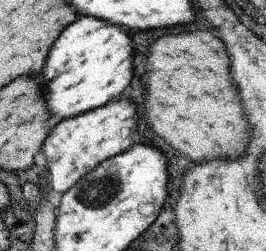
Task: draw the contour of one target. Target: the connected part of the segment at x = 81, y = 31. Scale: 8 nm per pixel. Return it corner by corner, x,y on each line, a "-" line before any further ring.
81,16
70,23
53,44
41,75
37,77
42,85
42,94
50,114
57,119
70,118
81,112
105,105
125,91
133,78
133,55
136,51
131,43
129,29
111,23
97,16

